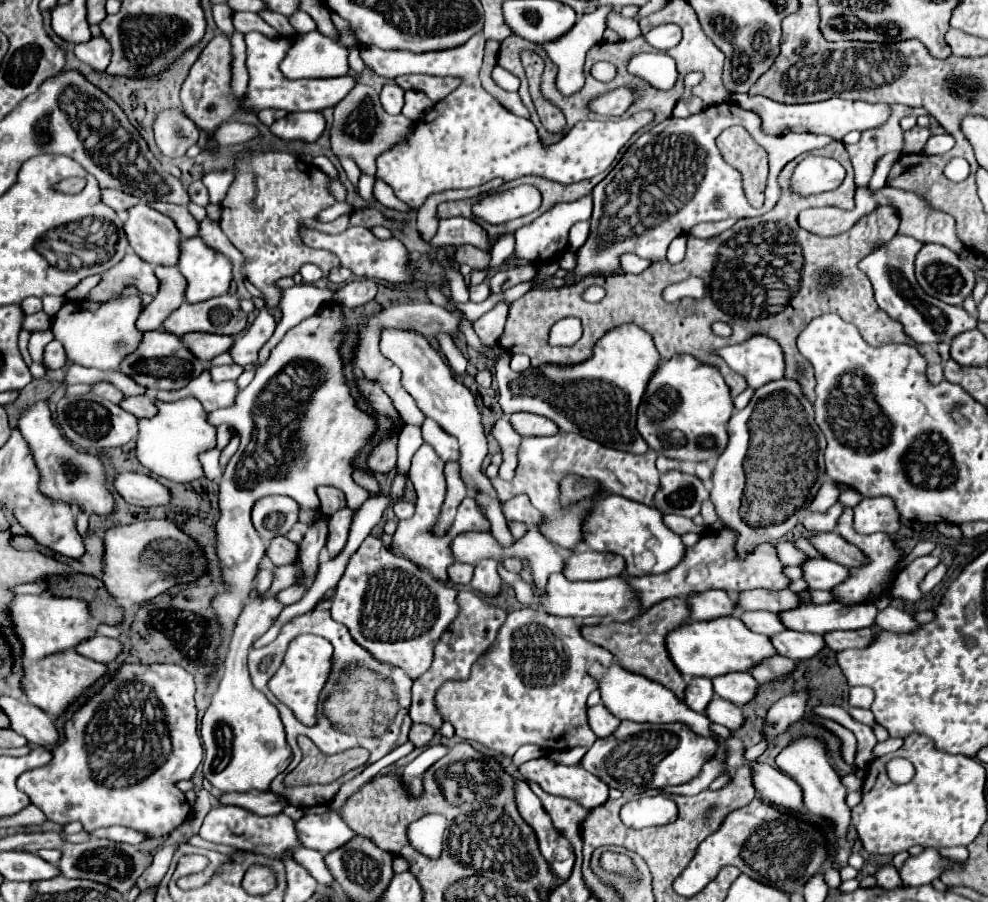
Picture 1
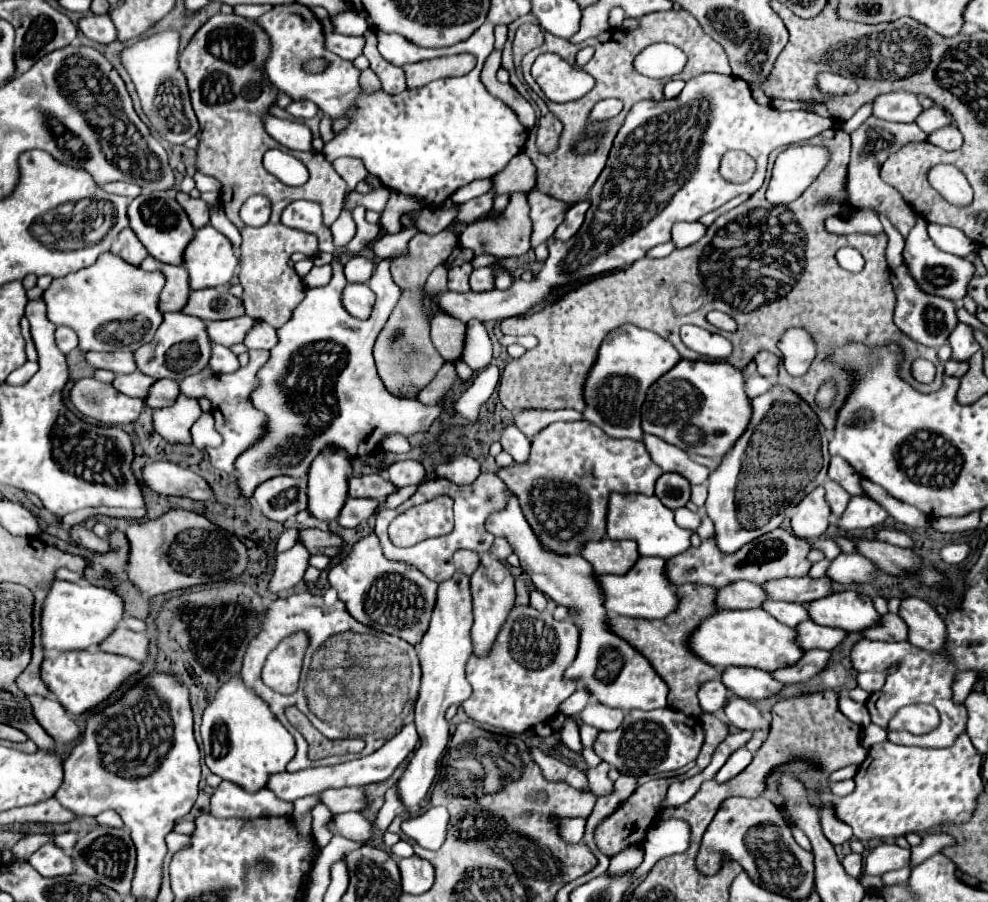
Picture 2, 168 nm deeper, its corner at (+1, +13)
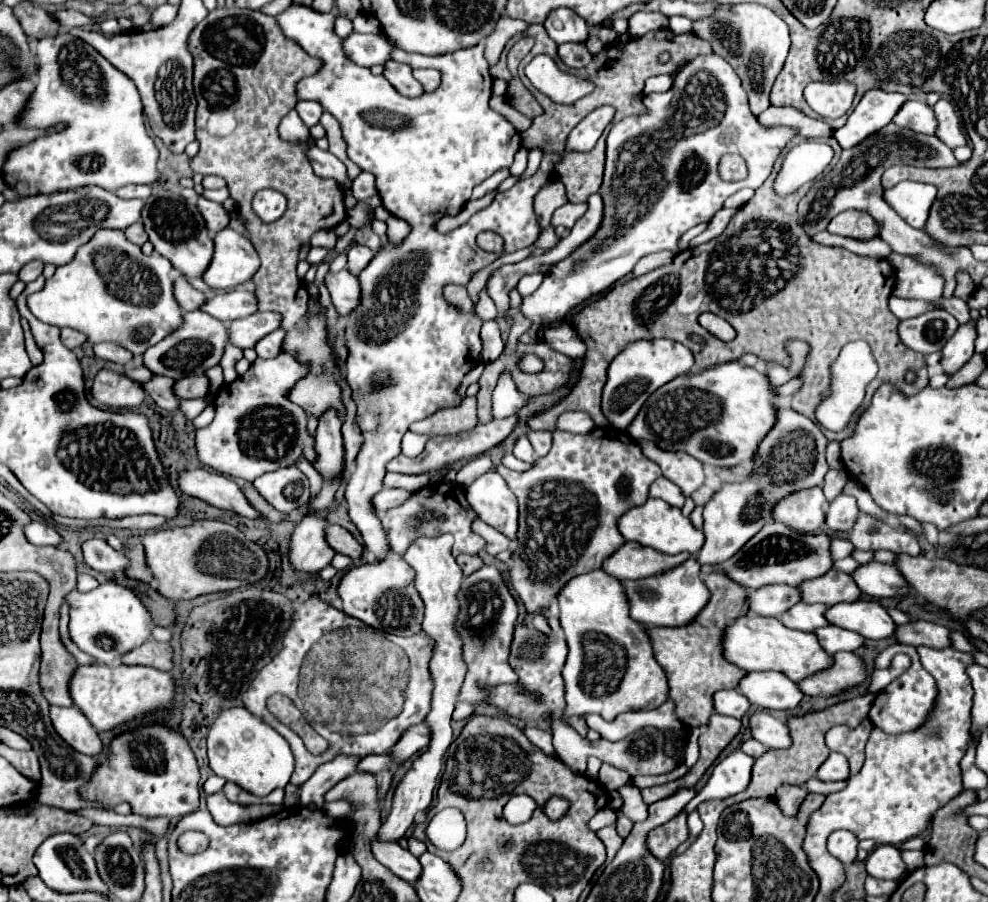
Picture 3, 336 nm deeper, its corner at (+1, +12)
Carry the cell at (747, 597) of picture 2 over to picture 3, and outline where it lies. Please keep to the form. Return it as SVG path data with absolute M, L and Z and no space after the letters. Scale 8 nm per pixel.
M765 585L759 589L749 591L749 599L745 599L747 611L765 615L765 617L779 617L789 607L799 601L799 589L789 585Z

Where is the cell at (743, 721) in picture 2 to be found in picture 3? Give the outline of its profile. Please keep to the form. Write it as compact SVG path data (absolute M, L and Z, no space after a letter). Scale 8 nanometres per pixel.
M755 711L749 715L749 729L751 735L769 749L787 749L791 745L787 725L771 717L767 711Z

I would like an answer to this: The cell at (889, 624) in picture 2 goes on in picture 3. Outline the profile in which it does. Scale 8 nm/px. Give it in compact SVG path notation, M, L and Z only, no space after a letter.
M913 621L905 625L897 625L897 631L893 635L897 643L907 643L913 647L927 645L927 647L949 647L949 629L937 623L929 621Z

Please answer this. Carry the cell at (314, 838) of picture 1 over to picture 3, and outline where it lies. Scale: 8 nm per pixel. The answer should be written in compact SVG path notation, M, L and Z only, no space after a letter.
M375 835L371 839L371 853L375 855L377 861L381 861L395 875L399 875L401 879L415 885L415 881L421 873L419 859L413 857L407 849L399 847L399 843L381 843L381 839Z

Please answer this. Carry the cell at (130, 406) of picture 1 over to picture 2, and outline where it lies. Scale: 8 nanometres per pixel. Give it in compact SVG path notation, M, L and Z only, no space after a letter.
M157 380L151 386L149 398L145 400L145 404L149 408L165 408L165 406L171 406L179 394L181 394L181 390L179 390L177 380Z

